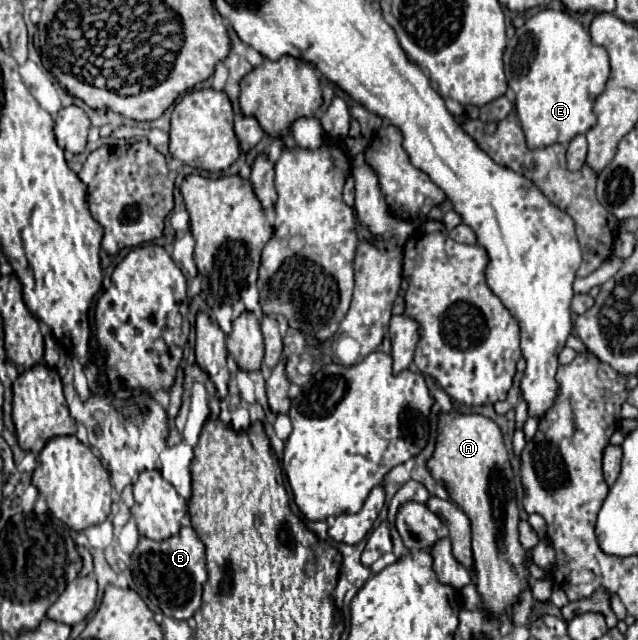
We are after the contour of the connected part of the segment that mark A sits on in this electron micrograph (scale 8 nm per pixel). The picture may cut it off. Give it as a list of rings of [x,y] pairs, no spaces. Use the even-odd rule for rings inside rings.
[[[454,404],[450,412],[438,416],[436,448],[426,462],[434,480],[442,482],[450,498],[468,514],[472,522],[474,584],[484,600],[484,608],[500,616],[528,586],[526,550],[518,540],[518,506],[514,494],[512,466],[498,424],[482,414],[462,414]]]

